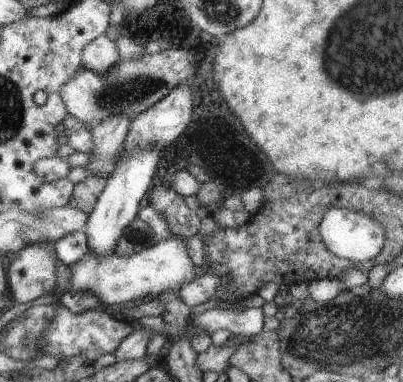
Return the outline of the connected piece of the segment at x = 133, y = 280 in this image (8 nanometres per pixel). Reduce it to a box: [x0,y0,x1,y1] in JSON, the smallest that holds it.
[67,235,196,306]

